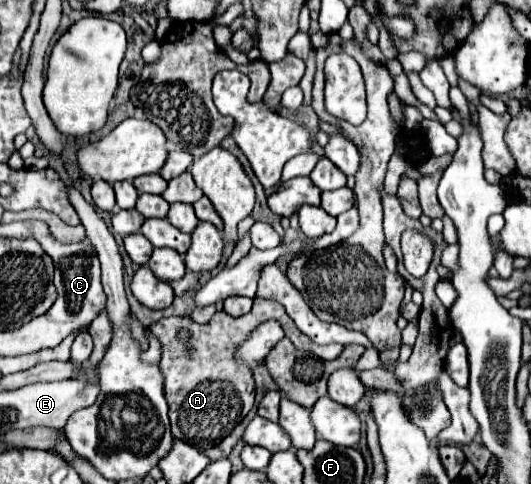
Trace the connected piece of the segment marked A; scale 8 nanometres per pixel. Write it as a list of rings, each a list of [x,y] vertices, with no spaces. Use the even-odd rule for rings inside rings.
[[[255,298],[251,312],[239,318],[233,318],[225,312],[217,312],[207,324],[197,324],[187,316],[183,318],[171,316],[171,318],[161,318],[149,328],[163,346],[163,358],[159,366],[165,374],[165,398],[169,404],[173,438],[185,440],[187,444],[195,446],[199,452],[205,452],[215,444],[219,444],[225,436],[229,436],[231,430],[247,416],[255,398],[255,382],[251,370],[235,360],[235,350],[241,342],[245,342],[251,336],[253,328],[257,328],[259,324],[271,318],[279,320],[279,324],[285,330],[285,336],[299,350],[313,352],[325,360],[335,360],[343,350],[341,344],[329,344],[329,346],[315,344],[293,324],[293,320],[285,312],[285,308],[281,308],[279,302],[265,298]],[[181,328],[191,330],[195,338],[191,336],[189,342],[177,340],[177,330]]]

